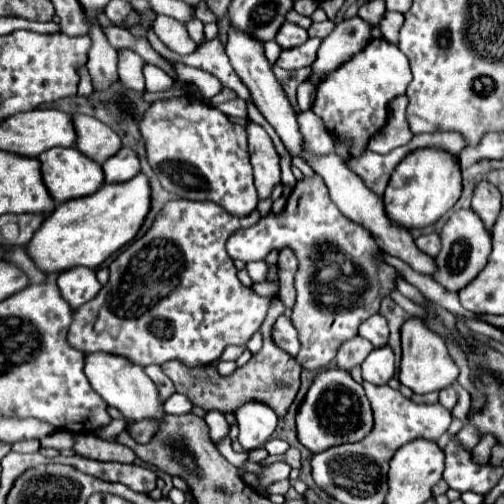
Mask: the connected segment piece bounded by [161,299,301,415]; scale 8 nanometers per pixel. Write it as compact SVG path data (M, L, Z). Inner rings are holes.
M271 299L269 305L269 313L263 321L263 349L251 357L251 361L243 367L239 367L233 375L229 377L221 377L215 369L215 365L205 365L199 369L187 369L185 365L179 365L179 361L167 361L161 369L163 373L173 381L175 391L189 397L189 401L201 409L219 409L221 413L235 413L243 403L255 399L255 401L263 401L267 405L271 405L275 409L277 415L285 415L287 407L293 403L299 385L301 385L301 365L287 355L285 351L281 351L279 347L275 347L275 343L271 341L271 325L275 323L275 319L279 315L283 315L285 305L279 299Z

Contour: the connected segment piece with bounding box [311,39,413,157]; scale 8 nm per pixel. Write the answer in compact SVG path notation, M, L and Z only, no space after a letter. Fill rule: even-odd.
M371 39L363 51L327 75L327 79L317 87L317 97L311 105L311 111L325 121L335 143L339 139L347 139L351 143L351 155L359 157L369 139L385 125L389 101L405 95L411 77L413 73L409 59L397 45L391 45L383 39Z

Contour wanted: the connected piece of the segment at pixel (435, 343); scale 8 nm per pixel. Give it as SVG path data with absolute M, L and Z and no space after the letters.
M409 317L401 325L401 349L403 349L403 357L401 357L401 365L399 365L399 381L403 385L407 385L413 393L441 391L441 389L449 387L459 375L459 369L457 369L455 361L451 359L451 355L445 347L445 341L439 339L439 335L435 331L431 331L419 317Z

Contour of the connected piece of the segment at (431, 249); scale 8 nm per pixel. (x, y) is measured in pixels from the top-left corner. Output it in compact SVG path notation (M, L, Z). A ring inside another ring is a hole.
M437 233L421 235L421 237L415 239L415 243L417 243L417 247L419 247L423 253L427 253L427 255L431 255L431 257L437 257L437 253L441 251L441 237L439 237Z

